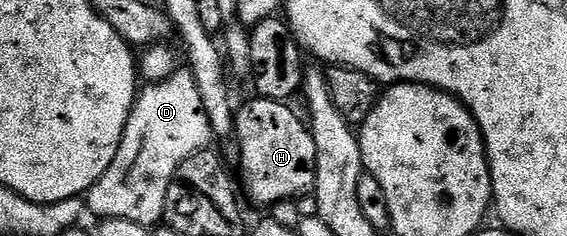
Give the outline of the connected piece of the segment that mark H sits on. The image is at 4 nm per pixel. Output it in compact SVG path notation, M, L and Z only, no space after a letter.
M259 96L253 97L253 102L248 102L244 107L239 107L236 110L236 129L234 131L234 143L236 142L236 150L240 153L240 178L238 174L238 182L244 190L248 193L248 198L256 206L265 206L271 208L277 206L280 202L291 202L293 200L300 200L303 194L311 195L316 189L316 145L314 144L314 136L312 131L308 129L305 119L300 118L291 110L291 105L288 102L275 102L269 98L262 98Z

